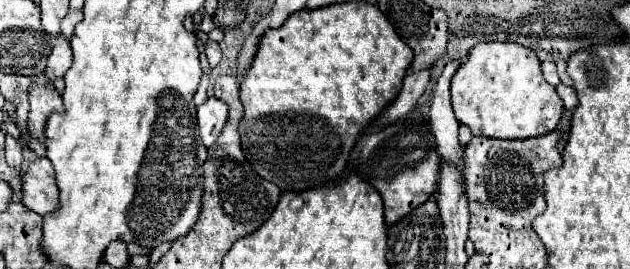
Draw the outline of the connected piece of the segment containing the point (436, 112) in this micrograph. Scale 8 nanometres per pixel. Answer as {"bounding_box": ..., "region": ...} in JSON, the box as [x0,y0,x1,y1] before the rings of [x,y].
{"bounding_box":[429,61,465,181],"region":[[[449,61],[437,79],[435,93],[431,99],[431,109],[429,109],[429,121],[431,121],[431,131],[437,139],[437,151],[441,159],[445,159],[449,165],[453,165],[459,175],[465,181],[465,159],[463,159],[463,145],[459,143],[459,121],[453,113],[451,107],[451,95],[449,95],[449,83],[453,73],[457,71],[459,61]]]}

